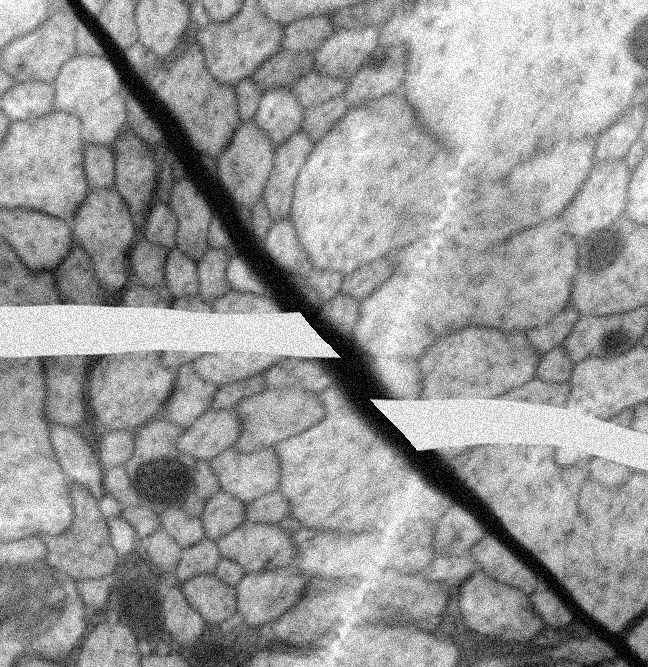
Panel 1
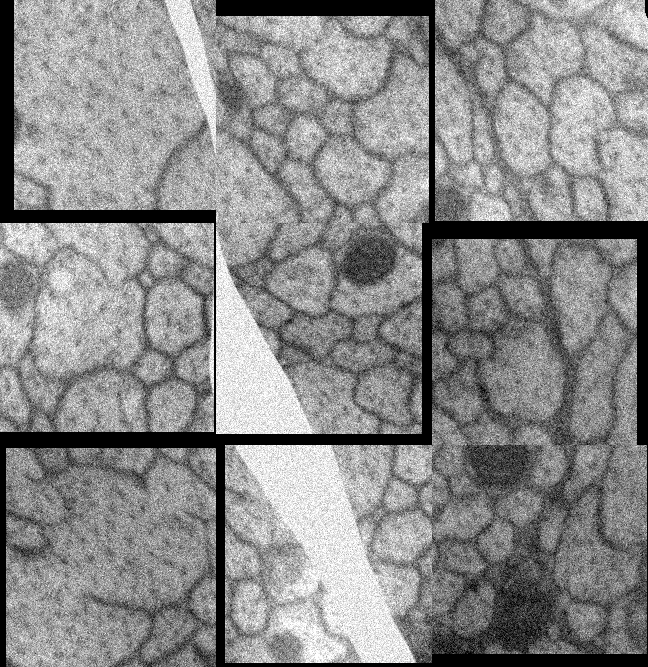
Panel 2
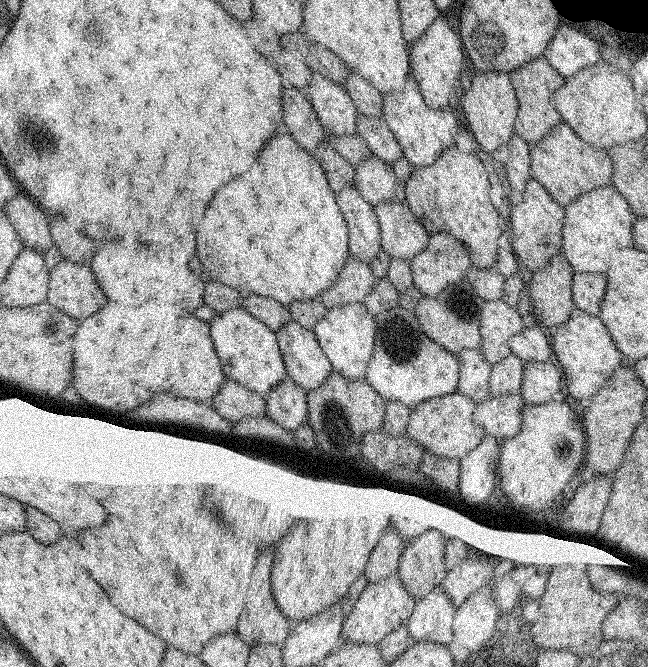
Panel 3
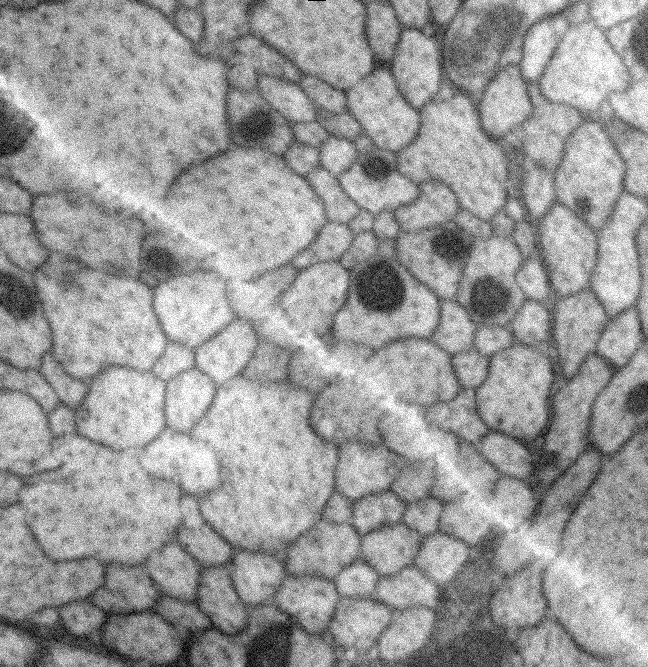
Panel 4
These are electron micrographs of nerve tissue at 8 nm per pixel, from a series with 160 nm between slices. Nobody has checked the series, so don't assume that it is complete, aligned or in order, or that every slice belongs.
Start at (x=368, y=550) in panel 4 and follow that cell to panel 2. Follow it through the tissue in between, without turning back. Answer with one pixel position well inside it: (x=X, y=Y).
(x=461, y=519)

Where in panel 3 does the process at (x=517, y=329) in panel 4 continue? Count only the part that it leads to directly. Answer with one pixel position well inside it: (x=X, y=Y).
(x=540, y=379)

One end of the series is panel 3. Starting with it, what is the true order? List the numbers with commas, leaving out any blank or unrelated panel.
3, 1, 2, 4

